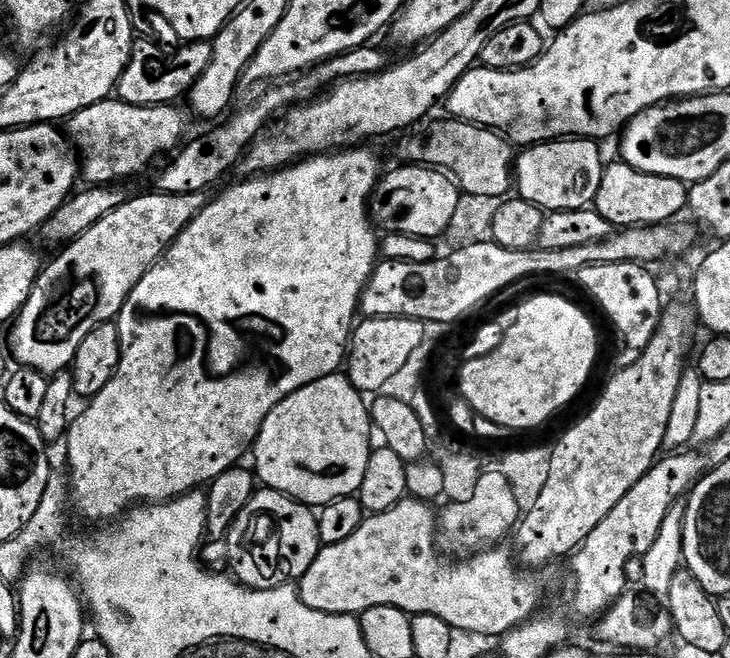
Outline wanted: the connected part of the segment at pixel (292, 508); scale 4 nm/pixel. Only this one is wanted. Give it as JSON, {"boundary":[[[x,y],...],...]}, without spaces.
{"boundary":[[[261,487],[253,492],[226,537],[231,575],[246,587],[258,590],[299,582],[322,547],[316,518],[317,513],[309,505],[299,504],[272,488]]]}

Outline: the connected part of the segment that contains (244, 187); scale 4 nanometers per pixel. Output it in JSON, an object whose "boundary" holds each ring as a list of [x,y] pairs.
{"boundary":[[[349,146],[343,150],[337,150],[327,154],[313,154],[295,164],[289,164],[286,168],[277,168],[275,172],[265,172],[251,178],[241,179],[241,184],[230,185],[221,196],[216,196],[213,200],[211,197],[211,199],[205,203],[204,209],[178,234],[176,240],[170,245],[167,252],[160,257],[159,262],[142,278],[142,282],[138,282],[138,286],[134,286],[134,290],[126,298],[120,315],[117,316],[114,321],[116,329],[118,330],[118,338],[120,339],[118,370],[114,370],[114,378],[110,378],[110,382],[106,382],[106,386],[102,386],[102,390],[97,396],[91,397],[91,399],[87,401],[88,409],[86,409],[77,420],[75,417],[75,419],[69,423],[66,433],[66,445],[68,444],[68,472],[66,471],[66,476],[70,481],[70,504],[74,509],[75,515],[77,512],[84,520],[108,520],[104,522],[112,522],[123,516],[124,513],[133,506],[139,504],[163,504],[169,500],[177,500],[179,496],[184,496],[188,492],[203,489],[205,486],[211,484],[214,478],[218,478],[218,474],[237,467],[237,465],[243,461],[240,459],[243,458],[244,451],[246,451],[247,448],[249,451],[249,449],[255,445],[256,436],[262,430],[262,422],[266,422],[270,410],[274,406],[278,406],[278,402],[282,402],[290,394],[294,394],[294,390],[302,390],[302,386],[310,386],[310,382],[318,382],[318,378],[337,375],[337,373],[345,367],[348,345],[352,338],[354,321],[357,319],[358,309],[360,307],[360,295],[378,263],[378,232],[372,223],[370,201],[373,192],[376,190],[376,185],[380,183],[381,179],[382,171],[380,172],[380,160],[368,149],[368,146]]]}

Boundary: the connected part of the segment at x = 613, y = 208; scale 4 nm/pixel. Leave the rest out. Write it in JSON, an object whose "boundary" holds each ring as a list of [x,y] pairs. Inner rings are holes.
{"boundary":[[[623,162],[609,163],[602,174],[602,186],[598,186],[596,212],[617,229],[639,228],[653,224],[667,224],[688,207],[689,185],[674,178],[646,174]]]}

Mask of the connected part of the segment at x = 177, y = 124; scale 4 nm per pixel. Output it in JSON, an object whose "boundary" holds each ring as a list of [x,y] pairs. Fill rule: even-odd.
{"boundary":[[[109,98],[94,106],[86,106],[86,110],[75,112],[67,121],[66,128],[69,128],[67,131],[70,133],[71,143],[78,149],[78,156],[82,161],[83,183],[88,186],[108,186],[113,182],[124,182],[129,179],[127,176],[136,176],[143,168],[150,167],[159,156],[167,157],[175,153],[189,135],[188,120],[176,107],[175,103],[134,106],[119,98]]]}

